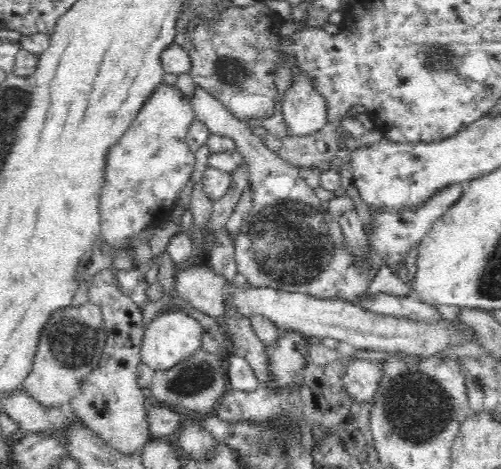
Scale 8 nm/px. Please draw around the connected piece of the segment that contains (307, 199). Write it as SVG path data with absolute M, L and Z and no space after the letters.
M193 83L191 91L185 93L185 96L189 98L191 108L195 113L196 119L208 125L208 128L212 133L215 133L220 136L225 136L231 138L235 142L236 150L239 153L242 153L244 157L244 167L245 167L245 181L249 184L249 195L253 198L253 207L251 207L249 212L249 219L241 226L241 231L237 239L234 241L235 246L235 260L238 265L238 271L243 275L246 275L253 287L255 288L273 288L277 290L283 290L291 293L299 292L304 294L309 294L310 296L321 298L321 299L340 299L348 302L354 302L354 300L368 289L370 277L365 275L365 272L362 274L357 273L357 268L351 266L350 256L346 253L346 248L343 246L342 239L339 238L340 230L335 225L335 222L331 219L331 216L327 213L327 207L325 204L315 196L315 193L312 190L312 187L297 174L298 167L287 164L286 161L283 161L281 157L278 156L275 151L271 150L264 141L259 137L255 136L248 127L247 122L239 121L221 104L221 101L214 97L212 93L209 93L204 87L201 87L197 83Z

